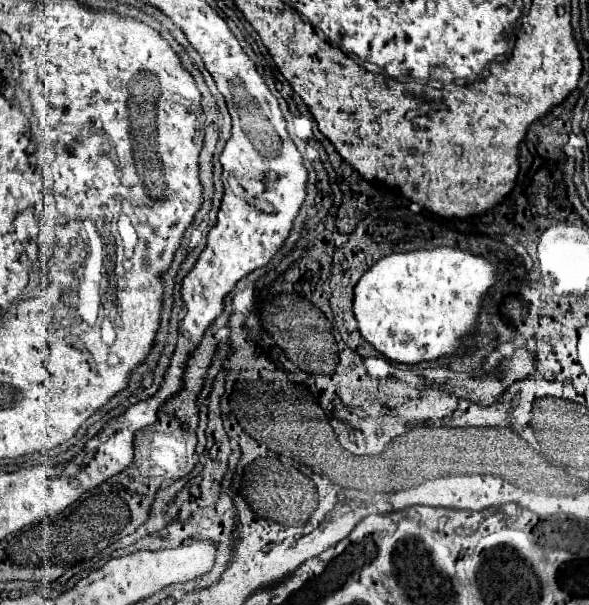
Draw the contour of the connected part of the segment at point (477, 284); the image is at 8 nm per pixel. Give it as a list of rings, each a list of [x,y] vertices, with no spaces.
[[[454,248],[414,250],[380,258],[354,288],[360,336],[394,362],[416,364],[458,354],[458,340],[476,326],[482,296],[496,282],[494,262]]]

